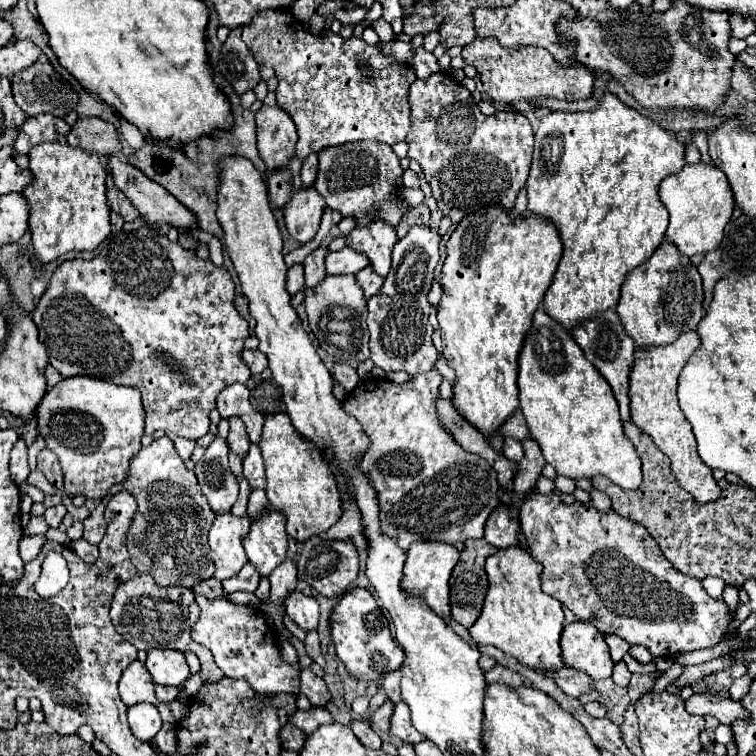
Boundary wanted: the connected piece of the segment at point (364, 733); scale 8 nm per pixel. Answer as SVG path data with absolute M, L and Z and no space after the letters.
M354 720L352 722L352 732L356 734L356 738L366 746L366 748L380 748L382 746L382 740L380 736L370 728L368 722L364 720Z

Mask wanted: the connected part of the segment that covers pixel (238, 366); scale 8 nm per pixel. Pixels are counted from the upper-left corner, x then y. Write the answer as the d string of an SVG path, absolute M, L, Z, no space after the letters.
M142 226L140 230L134 230L134 232L118 232L118 234L110 236L108 242L98 252L98 256L92 258L92 260L76 258L76 260L62 262L56 268L56 272L52 274L50 286L42 294L32 318L34 318L34 324L38 326L40 342L48 350L50 364L64 378L68 378L68 376L88 376L88 378L98 378L98 380L106 380L106 382L112 382L112 384L120 382L120 384L134 386L134 388L140 390L144 410L146 410L144 434L160 436L164 432L174 432L180 438L192 438L192 440L204 436L210 428L208 414L210 414L210 410L216 408L216 396L220 394L220 390L224 390L224 386L234 384L234 382L246 384L248 378L250 378L250 370L248 370L246 362L242 360L242 344L250 336L248 324L234 308L234 282L232 282L228 270L224 266L220 266L220 268L214 266L210 260L196 258L192 250L184 250L180 244L170 242L166 236L162 236L152 226Z

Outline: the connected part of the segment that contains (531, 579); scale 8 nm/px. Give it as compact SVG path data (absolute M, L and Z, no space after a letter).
M510 546L486 558L486 574L490 588L482 606L482 614L470 628L470 636L482 646L496 646L538 674L546 676L548 672L566 668L560 648L564 612L556 598L542 592L540 564L526 550Z

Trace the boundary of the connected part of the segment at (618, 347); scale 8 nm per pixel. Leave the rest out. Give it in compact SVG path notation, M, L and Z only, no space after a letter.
M606 310L604 314L600 314L600 318L594 318L590 322L580 324L578 328L574 328L572 332L574 340L578 342L578 346L582 348L584 356L596 366L596 370L608 380L608 384L614 390L614 396L620 404L620 416L624 422L630 422L630 398L628 398L628 388L630 388L630 370L634 366L634 342L632 338L624 332L622 322L618 318L618 314L614 310Z

